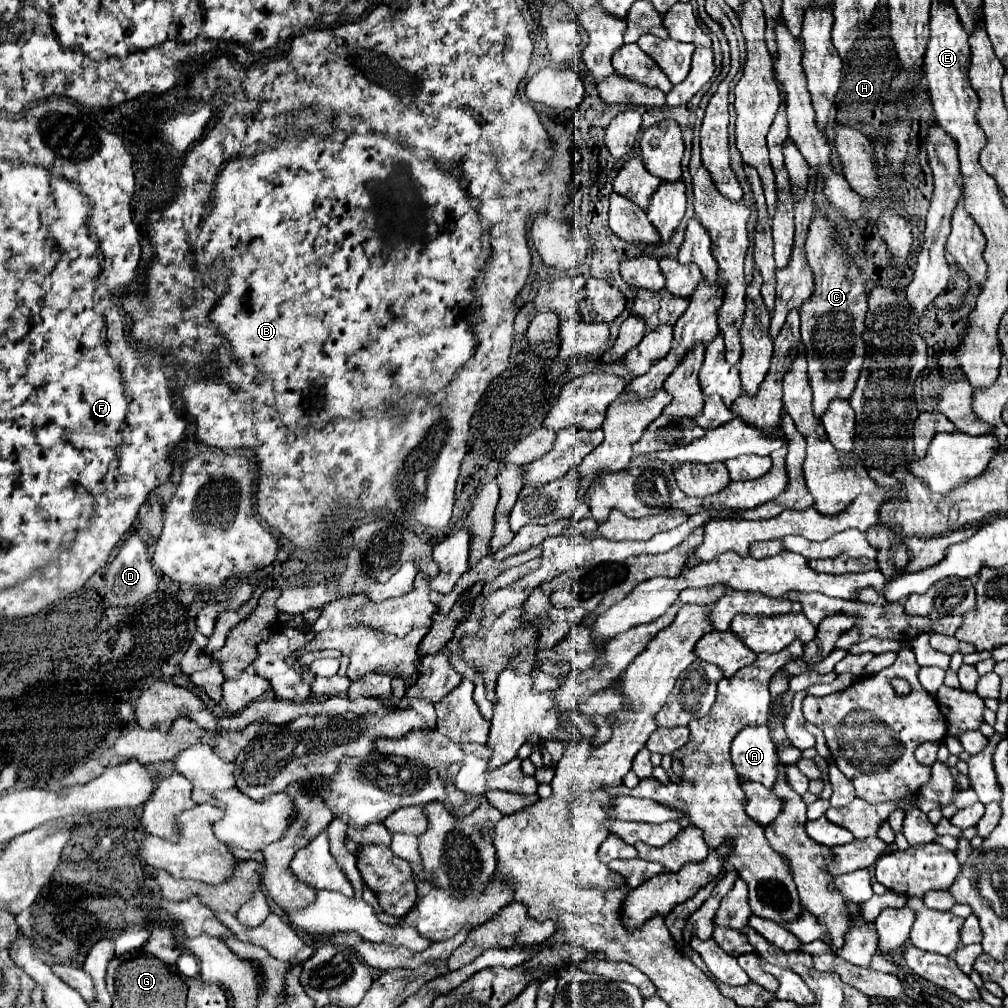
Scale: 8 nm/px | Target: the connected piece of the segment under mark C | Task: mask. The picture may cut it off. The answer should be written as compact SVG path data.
M816 212L814 220L810 224L806 246L804 246L806 260L814 272L814 292L800 308L800 320L802 320L800 332L802 332L804 350L806 350L806 360L808 360L808 382L810 382L812 394L814 394L812 408L814 408L816 418L826 414L826 408L832 400L850 400L850 394L856 388L856 382L858 382L858 376L862 370L862 362L866 356L866 342L862 338L864 328L866 328L864 318L868 312L866 290L860 280L860 270L858 270L856 262L842 252L842 248L832 240L832 234L834 234L834 222L828 218L828 214Z

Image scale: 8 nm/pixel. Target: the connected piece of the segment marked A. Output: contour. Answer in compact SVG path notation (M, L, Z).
M748 726L732 740L732 762L738 776L746 782L760 782L766 788L772 788L778 780L778 756L776 744L770 738L768 726Z

